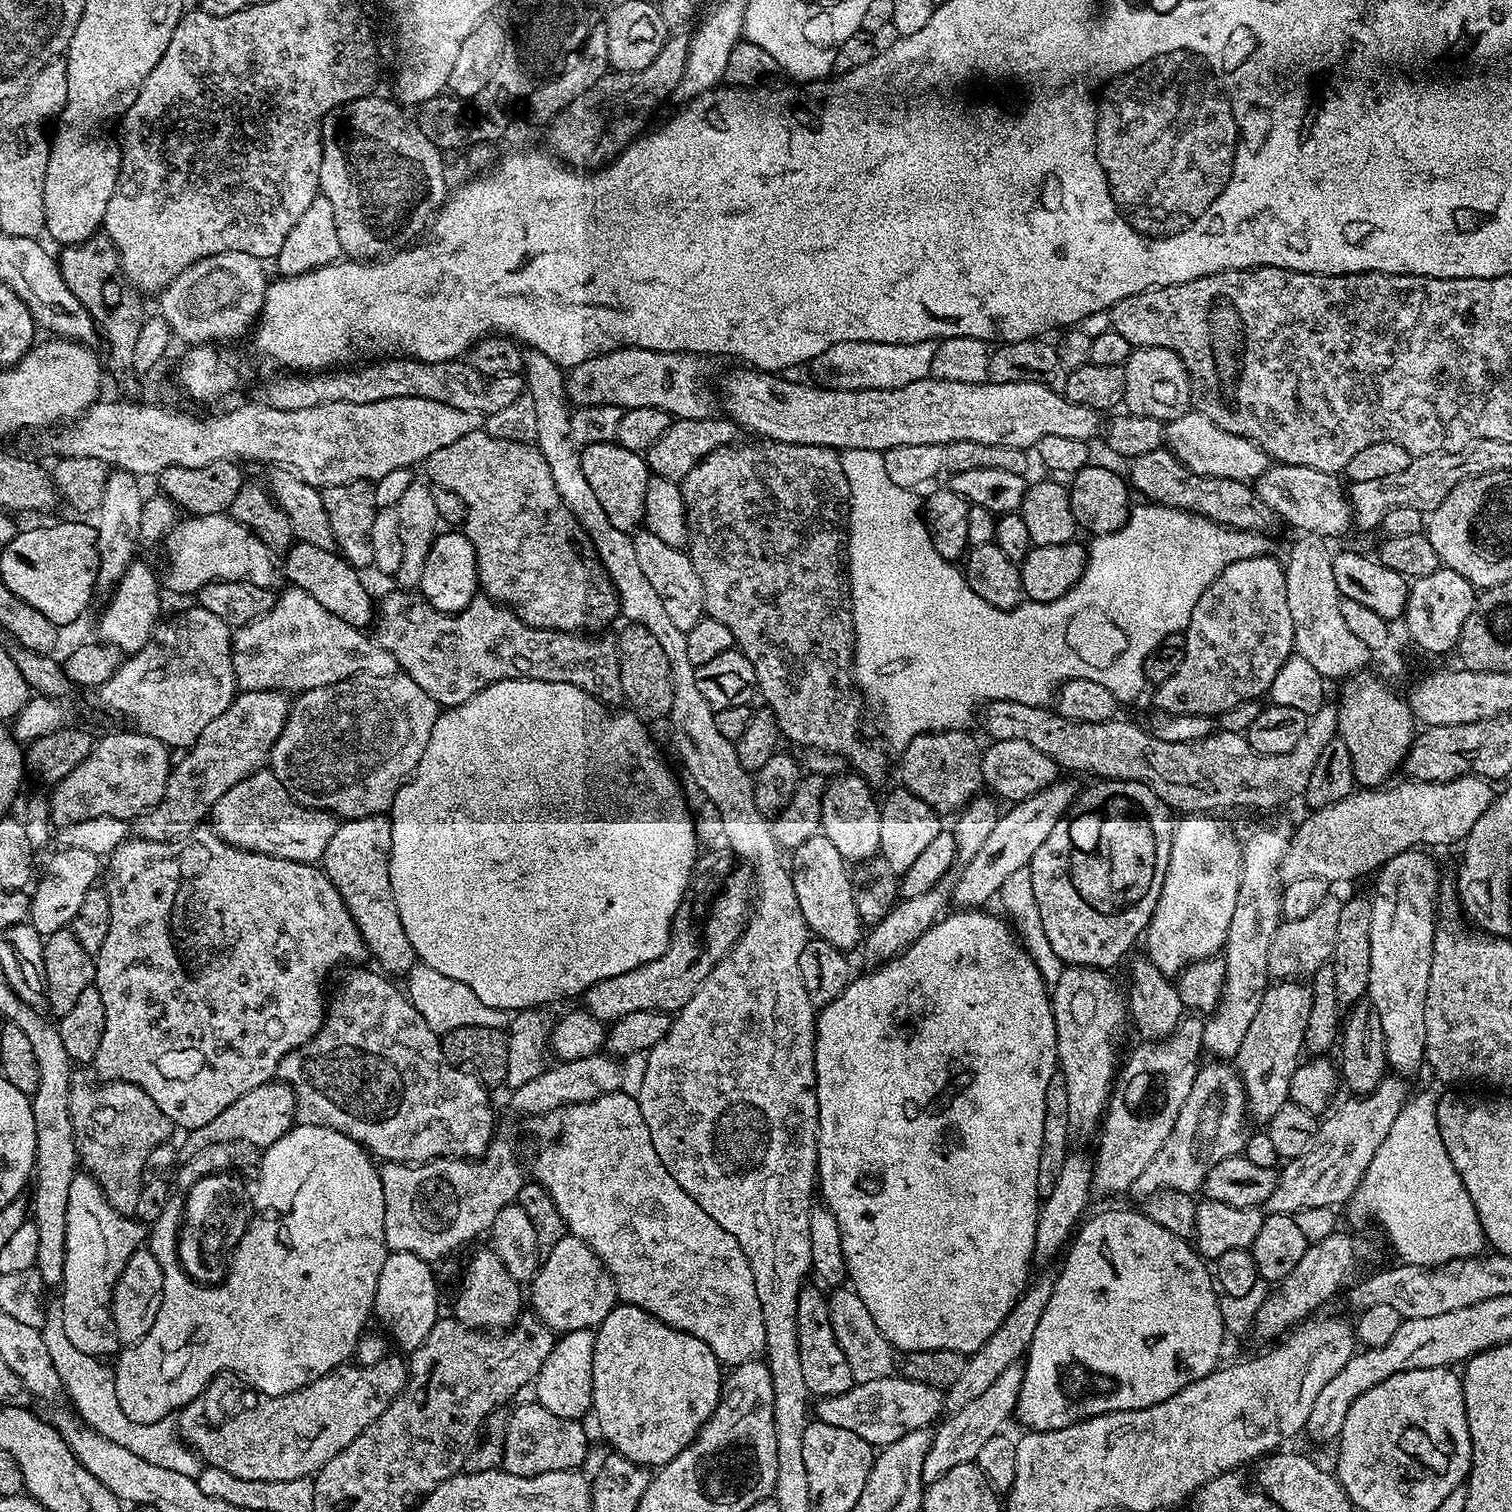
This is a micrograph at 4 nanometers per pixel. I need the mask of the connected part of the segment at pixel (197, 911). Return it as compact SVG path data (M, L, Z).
M208 826L195 828L190 836L185 836L182 840L171 840L170 842L150 842L149 840L137 840L135 838L123 840L113 850L110 859L107 861L106 880L107 876L108 884L106 883L106 891L110 898L110 931L106 934L106 942L102 942L99 952L95 953L94 956L96 961L94 986L98 990L98 994L102 994L102 1006L106 1006L106 1030L102 1030L102 1043L98 1046L94 1069L96 1068L97 1074L101 1076L99 1078L101 1081L133 1084L141 1088L146 1094L150 1094L150 1098L154 1098L154 1106L158 1106L158 1110L162 1110L162 1114L166 1114L166 1118L170 1118L170 1122L177 1129L191 1130L206 1126L214 1118L218 1118L218 1114L222 1114L222 1110L226 1110L226 1106L230 1106L230 1102L238 1102L238 1098L242 1098L242 1094L250 1094L250 1090L269 1083L276 1076L276 1071L282 1062L282 1058L286 1058L286 1054L290 1054L295 1048L300 1048L307 1040L311 1040L313 1036L320 1032L326 1015L326 996L324 1000L324 988L320 983L331 974L332 967L336 963L344 964L347 960L360 962L363 961L360 959L365 959L366 956L362 934L350 914L342 894L338 894L334 882L324 873L323 867L316 864L290 862L286 858L274 858L273 856L258 854L257 852L243 852L241 848L228 844L217 832L213 832L211 827Z

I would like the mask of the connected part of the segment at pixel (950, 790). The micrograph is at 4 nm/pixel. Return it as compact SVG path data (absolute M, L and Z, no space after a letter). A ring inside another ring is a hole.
M964 730L924 732L915 736L899 753L899 783L918 798L922 798L922 802L926 802L926 806L930 806L935 812L959 813L984 784L980 765L982 748L981 745L976 745L975 738L967 736L968 734Z

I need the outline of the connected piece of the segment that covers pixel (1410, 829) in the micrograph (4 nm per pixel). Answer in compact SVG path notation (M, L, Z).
M1475 774L1455 776L1453 780L1439 782L1411 778L1405 781L1405 784L1400 784L1389 792L1354 790L1346 798L1330 806L1309 811L1309 816L1300 825L1295 825L1292 841L1288 843L1288 848L1281 858L1279 879L1287 882L1303 876L1317 876L1329 882L1352 880L1363 872L1371 873L1379 869L1380 865L1390 858L1394 858L1399 852L1409 851L1413 846L1448 844L1451 840L1463 841L1471 832L1474 822L1482 818L1482 814L1492 805L1494 799L1493 785L1485 777Z

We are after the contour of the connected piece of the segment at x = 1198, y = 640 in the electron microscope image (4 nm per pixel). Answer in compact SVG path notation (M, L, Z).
M1275 555L1255 556L1228 564L1218 578L1206 586L1183 631L1182 666L1178 666L1178 670L1174 670L1174 674L1155 689L1156 704L1164 714L1214 718L1230 710L1230 706L1238 706L1238 702L1263 697L1263 692L1265 695L1271 689L1274 674L1278 674L1289 656L1293 655L1296 642L1290 606L1286 602L1285 565L1276 559Z

